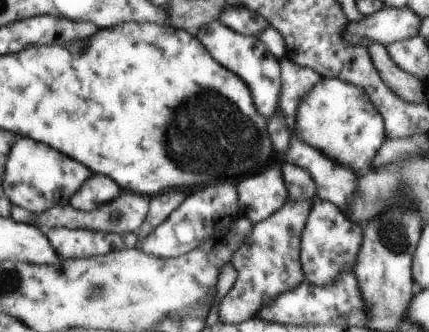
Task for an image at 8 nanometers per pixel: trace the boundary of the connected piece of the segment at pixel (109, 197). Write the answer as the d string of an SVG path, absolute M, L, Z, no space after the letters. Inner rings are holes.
M95 176L72 196L70 204L82 211L90 211L105 203L111 203L119 196L121 188L108 176Z

